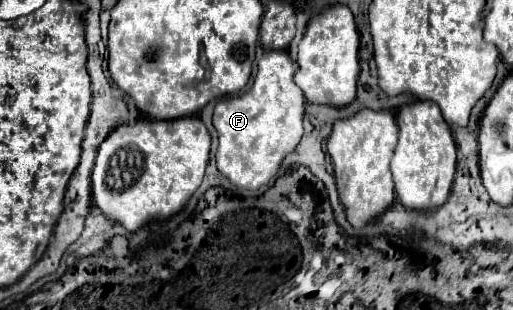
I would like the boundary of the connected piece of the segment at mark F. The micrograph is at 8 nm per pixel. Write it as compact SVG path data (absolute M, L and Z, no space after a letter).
M266 51L258 61L252 87L232 99L222 99L214 107L214 127L218 131L216 163L220 173L238 187L258 189L280 169L284 157L302 139L304 95L294 83L296 63L286 51Z

